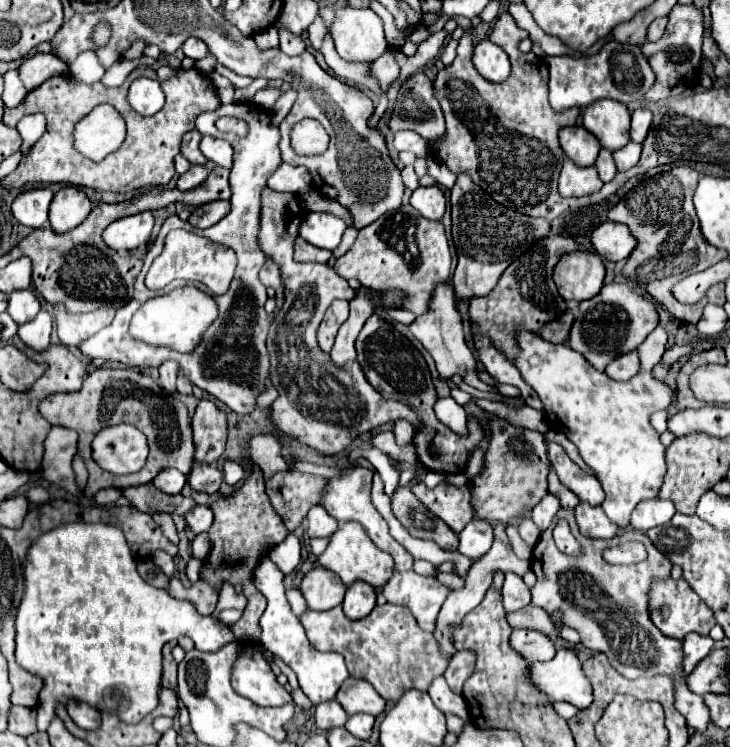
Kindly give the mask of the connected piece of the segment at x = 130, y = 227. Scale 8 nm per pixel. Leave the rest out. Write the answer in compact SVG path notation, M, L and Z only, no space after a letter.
M142 211L138 215L122 217L122 219L116 219L114 223L110 223L104 229L102 239L108 247L112 247L116 251L130 251L130 249L144 245L150 239L152 225L154 225L152 213Z

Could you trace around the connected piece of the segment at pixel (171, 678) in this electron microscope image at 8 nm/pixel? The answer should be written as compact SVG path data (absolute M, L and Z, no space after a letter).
M174 643L164 645L164 673L162 673L162 687L176 689L176 661L172 659Z

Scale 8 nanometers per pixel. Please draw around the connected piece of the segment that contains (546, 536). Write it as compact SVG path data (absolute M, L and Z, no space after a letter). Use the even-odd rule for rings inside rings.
M560 509L554 517L554 525L566 519L574 537L578 539L582 553L580 555L566 555L562 553L552 539L552 525L542 531L538 543L532 549L532 571L536 573L538 581L532 587L532 605L542 607L544 611L552 613L554 607L564 611L564 623L570 625L580 633L582 645L604 653L610 659L610 665L618 669L620 675L628 679L638 677L654 677L654 675L670 675L674 679L674 707L686 717L688 727L694 731L706 731L708 725L708 711L706 703L700 695L694 695L686 685L686 675L682 675L682 641L670 639L654 627L648 611L648 591L654 579L668 579L672 563L650 543L650 539L642 531L624 531L608 541L594 541L584 537L574 521L574 511ZM626 541L640 541L648 557L638 565L610 565L602 553L614 545Z

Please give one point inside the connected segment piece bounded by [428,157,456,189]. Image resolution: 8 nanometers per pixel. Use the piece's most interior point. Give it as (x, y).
(445, 177)

